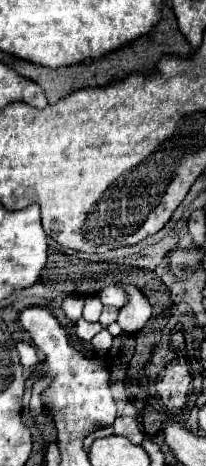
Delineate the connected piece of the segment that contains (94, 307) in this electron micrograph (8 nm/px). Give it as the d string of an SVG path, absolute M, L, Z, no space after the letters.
M88 297L84 305L84 319L98 319L102 311L102 303L98 297Z

